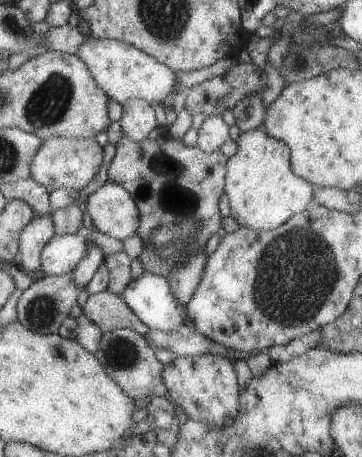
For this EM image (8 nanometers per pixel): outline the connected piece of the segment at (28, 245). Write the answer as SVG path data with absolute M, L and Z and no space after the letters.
M51 212L45 215L34 214L18 237L18 269L32 277L39 272L40 250L55 235Z

